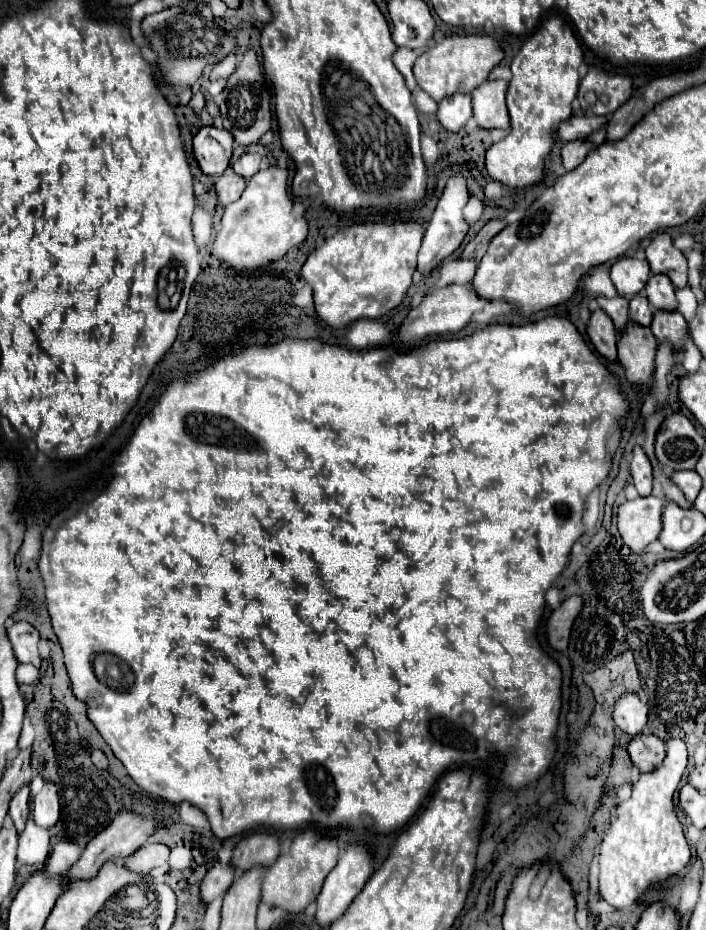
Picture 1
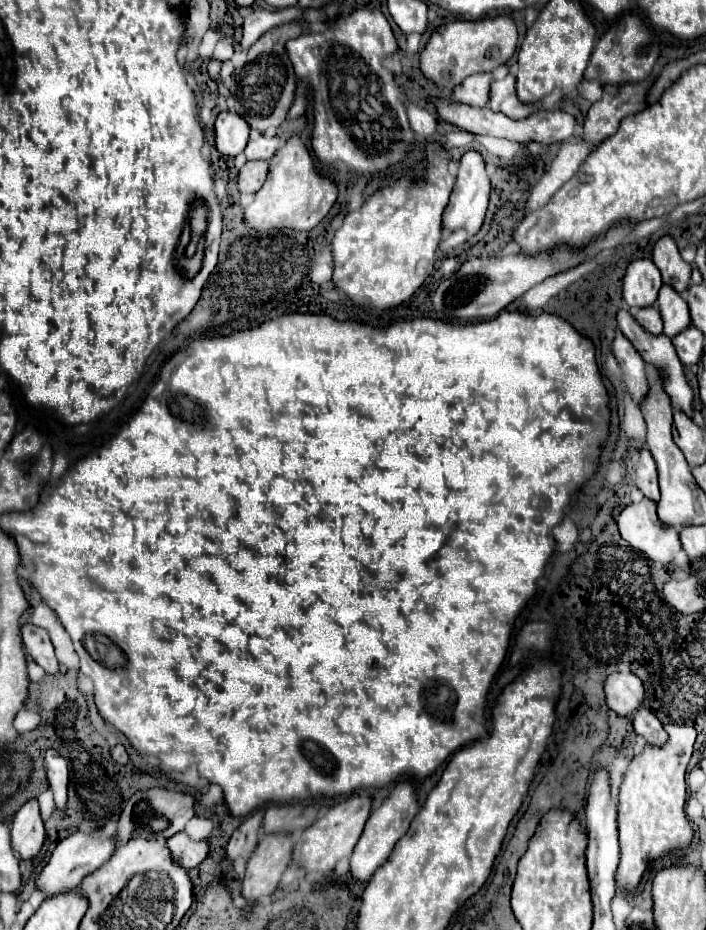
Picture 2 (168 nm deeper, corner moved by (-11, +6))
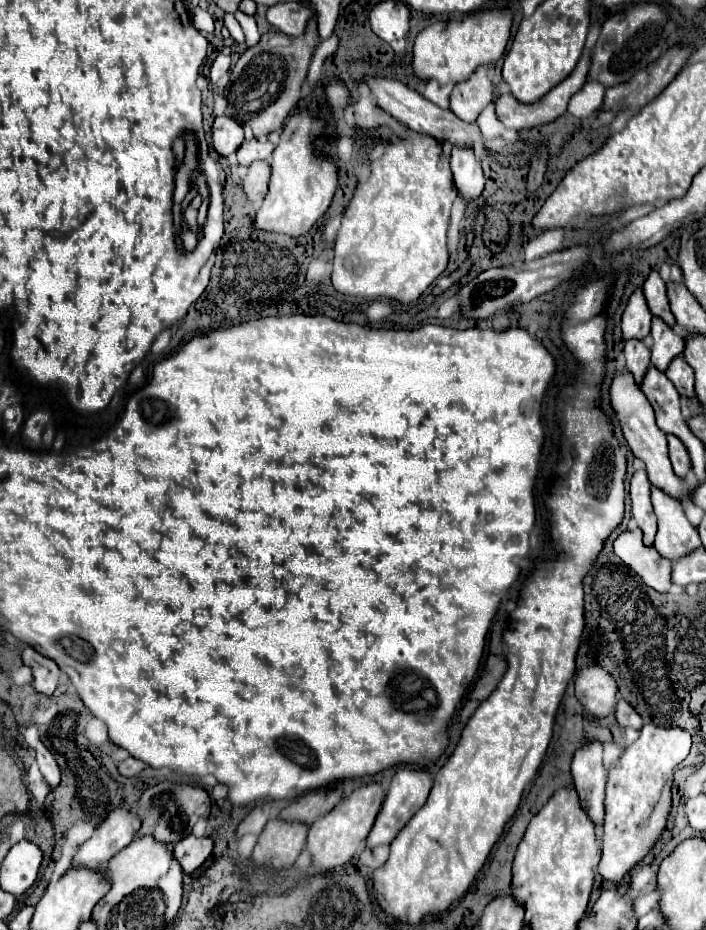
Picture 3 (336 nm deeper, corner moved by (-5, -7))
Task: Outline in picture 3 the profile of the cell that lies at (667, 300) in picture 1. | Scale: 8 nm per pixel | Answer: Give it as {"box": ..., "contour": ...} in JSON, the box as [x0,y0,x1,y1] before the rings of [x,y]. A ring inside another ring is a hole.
{"box":[652,319,686,371],"contour":[[[652,319],[652,337],[652,365],[656,365],[660,371],[666,371],[670,361],[684,351],[686,339],[674,333],[674,329],[668,327],[668,323],[662,319]]]}

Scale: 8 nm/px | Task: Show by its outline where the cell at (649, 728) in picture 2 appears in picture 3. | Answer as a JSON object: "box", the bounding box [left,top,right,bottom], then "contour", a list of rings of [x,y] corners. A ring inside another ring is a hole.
{"box":[614,701,642,731],"contour":[[[618,701],[618,707],[616,707],[614,715],[616,715],[616,721],[622,727],[634,727],[636,731],[642,729],[642,717],[638,717],[638,713],[626,701]]]}

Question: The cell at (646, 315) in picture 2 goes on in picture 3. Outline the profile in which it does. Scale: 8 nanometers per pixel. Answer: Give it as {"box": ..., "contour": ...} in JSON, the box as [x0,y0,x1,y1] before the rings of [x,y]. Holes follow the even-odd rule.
{"box":[624,339,650,383],"contour":[[[628,339],[624,345],[624,353],[626,367],[632,371],[636,383],[640,383],[646,369],[650,367],[650,347],[646,347],[646,343],[640,339]]]}

